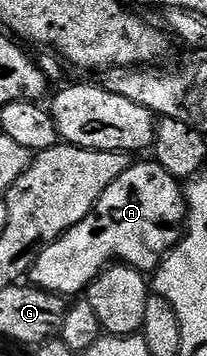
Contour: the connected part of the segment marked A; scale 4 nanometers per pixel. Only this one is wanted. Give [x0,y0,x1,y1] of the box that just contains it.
[27,160,187,296]

